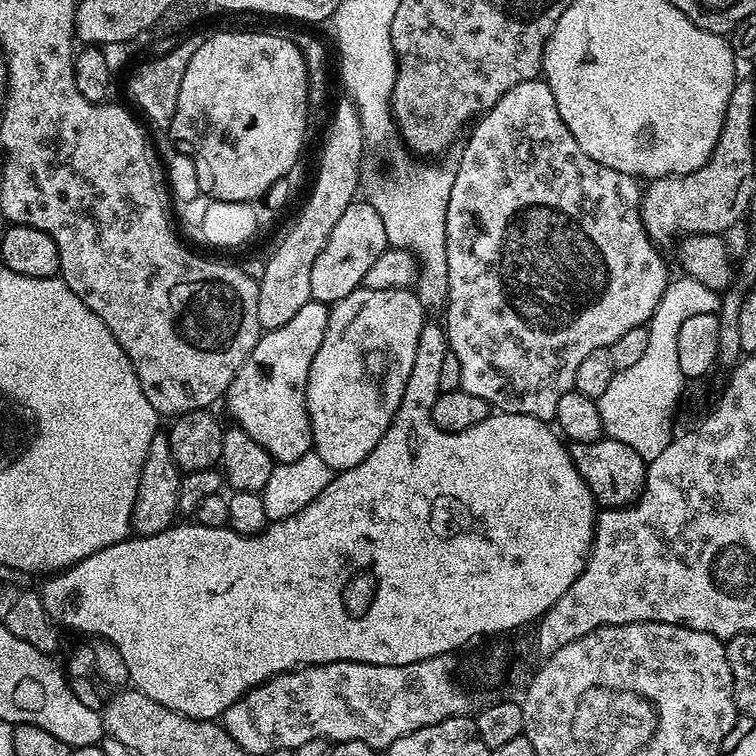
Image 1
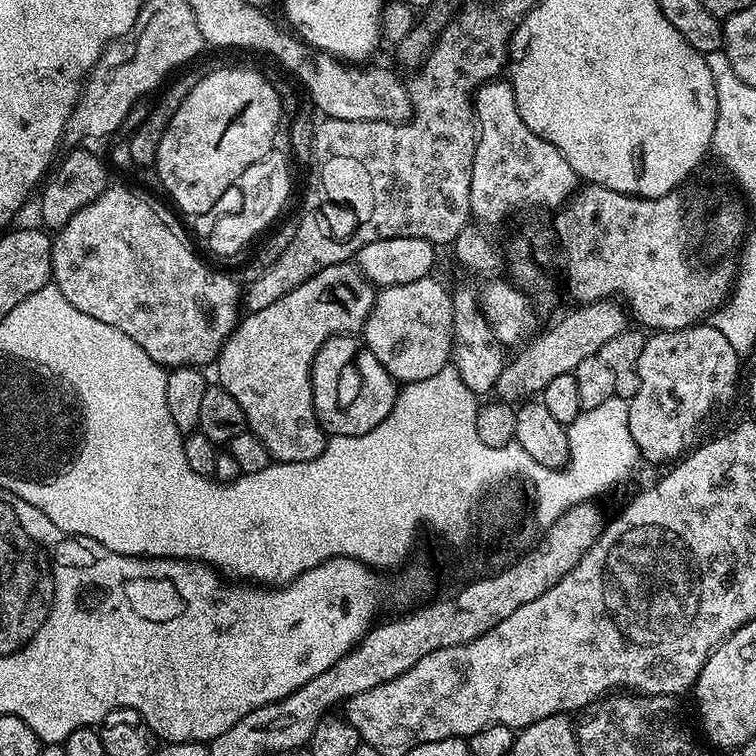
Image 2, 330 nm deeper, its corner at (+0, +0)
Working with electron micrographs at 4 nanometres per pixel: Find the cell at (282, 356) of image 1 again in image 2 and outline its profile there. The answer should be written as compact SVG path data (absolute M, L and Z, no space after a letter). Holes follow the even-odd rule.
M355 335L331 336L312 363L312 401L320 429L329 437L366 434L394 410L397 381Z

